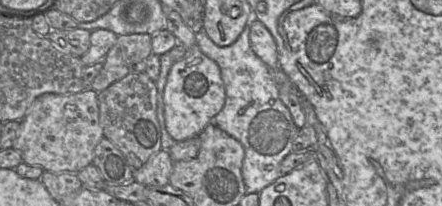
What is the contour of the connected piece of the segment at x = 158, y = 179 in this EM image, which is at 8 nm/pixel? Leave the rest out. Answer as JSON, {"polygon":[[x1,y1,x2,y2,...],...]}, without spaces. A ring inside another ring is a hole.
{"polygon":[[160,150,139,169,133,170,133,179,146,187,159,187,169,184,173,168,169,150]]}

